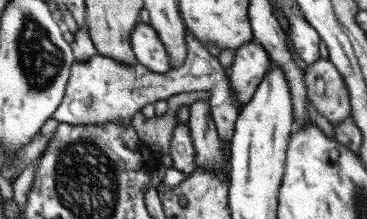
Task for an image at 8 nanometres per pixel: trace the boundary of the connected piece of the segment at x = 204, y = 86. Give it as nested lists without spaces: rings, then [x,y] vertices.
[[[185,31],[185,45],[186,59],[183,64],[177,69],[168,69],[162,75],[148,70],[148,68],[142,66],[138,61],[135,64],[125,65],[124,63],[119,63],[117,60],[100,56],[98,53],[86,60],[74,61],[72,68],[74,68],[74,72],[78,76],[78,94],[68,94],[68,89],[66,89],[64,100],[58,107],[54,119],[60,123],[75,125],[95,125],[114,121],[126,124],[130,123],[132,116],[147,104],[153,104],[158,100],[166,100],[168,97],[179,92],[210,90],[211,95],[208,100],[210,117],[214,123],[217,137],[225,140],[225,142],[229,142],[233,133],[234,123],[238,117],[237,108],[239,107],[239,104],[233,102],[233,90],[231,90],[229,83],[229,67],[222,69],[222,66],[217,61],[217,57],[212,57],[202,44],[189,34],[189,31]]]

